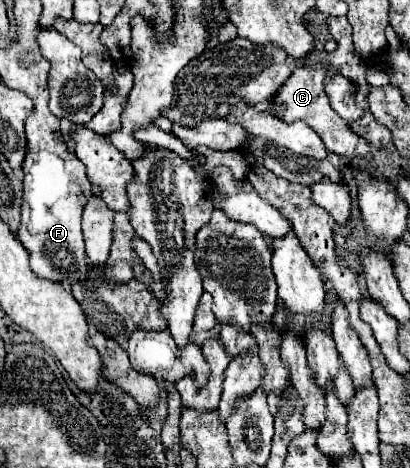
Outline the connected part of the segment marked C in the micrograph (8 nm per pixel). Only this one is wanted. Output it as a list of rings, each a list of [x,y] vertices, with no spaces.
[[[313,64],[313,66],[301,66],[297,68],[287,80],[285,84],[273,94],[273,102],[277,108],[281,108],[279,116],[285,122],[293,122],[293,120],[303,120],[309,128],[313,128],[319,138],[323,140],[325,148],[329,152],[341,154],[345,158],[355,158],[355,156],[369,156],[369,148],[367,142],[357,136],[353,130],[347,128],[347,122],[331,108],[329,98],[323,90],[323,80],[327,74],[337,74],[335,68],[331,66],[323,66],[323,64]]]

